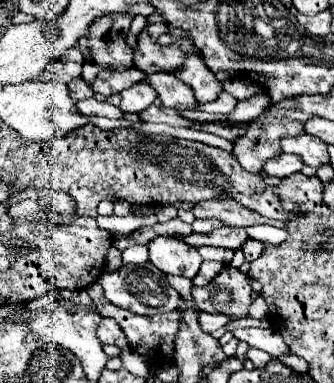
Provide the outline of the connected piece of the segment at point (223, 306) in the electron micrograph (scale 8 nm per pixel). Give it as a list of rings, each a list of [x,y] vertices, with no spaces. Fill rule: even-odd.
[[[224,267],[214,281],[204,287],[192,287],[192,299],[196,301],[198,309],[204,313],[222,313],[228,319],[244,319],[248,317],[248,307],[258,295],[248,285],[248,275],[240,273],[234,267]]]

